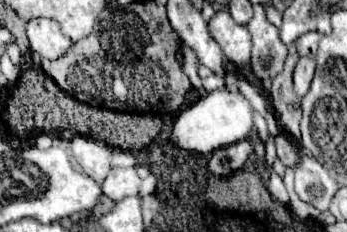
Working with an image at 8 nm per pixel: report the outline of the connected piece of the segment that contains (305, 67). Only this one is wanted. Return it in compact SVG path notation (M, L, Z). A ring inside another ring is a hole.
M301 56L293 70L293 84L295 84L295 92L299 94L299 98L303 98L303 94L307 94L313 74L315 74L315 60Z

